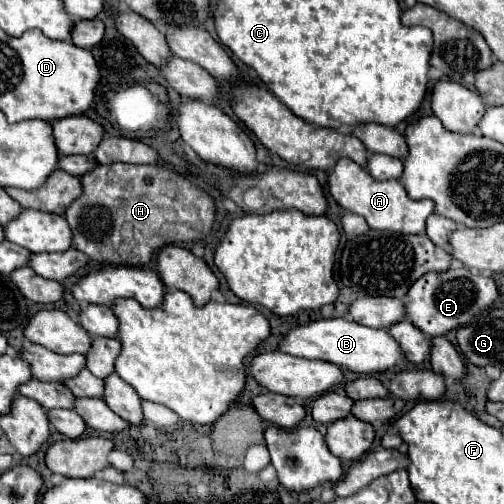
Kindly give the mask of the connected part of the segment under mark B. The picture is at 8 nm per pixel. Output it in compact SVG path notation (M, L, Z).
M321 319L321 321L313 321L309 325L297 327L285 335L285 339L281 343L281 351L289 353L289 355L297 355L297 357L331 361L339 367L351 369L361 375L395 369L407 361L401 345L397 345L397 341L393 341L393 337L389 337L387 329L363 327L361 323L357 323L353 319Z

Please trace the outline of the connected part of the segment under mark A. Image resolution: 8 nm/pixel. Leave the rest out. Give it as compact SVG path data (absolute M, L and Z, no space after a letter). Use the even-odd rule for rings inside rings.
M339 159L333 171L329 173L329 191L333 199L347 211L365 217L371 229L405 233L405 235L425 235L425 221L435 211L433 201L421 199L415 201L405 193L405 187L397 179L375 181L369 177L369 171L357 165L351 159Z

